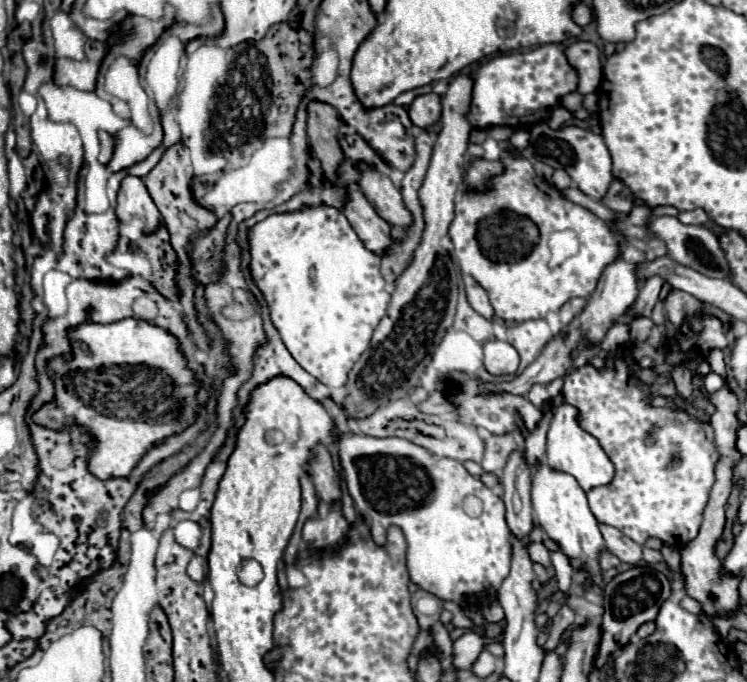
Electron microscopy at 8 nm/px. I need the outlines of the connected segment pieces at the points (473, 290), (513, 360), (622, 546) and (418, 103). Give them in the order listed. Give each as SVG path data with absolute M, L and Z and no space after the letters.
M464 276L464 288L466 288L466 298L470 302L470 306L482 314L486 320L492 320L494 318L494 308L488 300L488 294L486 290L472 278L472 276Z
M488 340L484 344L484 366L490 374L502 376L502 374L516 374L520 364L520 356L508 342L500 340Z
M600 524L602 536L606 540L608 550L620 558L620 562L626 562L630 566L636 566L642 560L642 546L638 546L634 540L626 538L620 530L612 528L612 526L604 526Z
M436 94L418 96L410 104L408 114L410 114L410 120L414 122L414 126L426 130L440 118L440 96L436 96Z

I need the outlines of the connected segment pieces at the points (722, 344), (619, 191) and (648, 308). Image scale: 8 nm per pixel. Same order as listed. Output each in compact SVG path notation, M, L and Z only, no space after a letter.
M700 316L702 324L704 324L704 330L700 334L700 350L706 354L710 348L720 348L724 350L728 346L728 338L722 330L722 322L718 318L712 318L712 316Z
M614 180L610 184L610 190L606 192L606 196L602 198L602 204L608 206L610 210L614 210L616 214L630 214L630 210L634 208L634 196L622 182Z
M652 276L646 280L646 284L642 286L640 290L640 296L638 300L634 302L634 306L628 310L628 318L634 318L634 316L650 316L652 314L652 308L654 304L658 302L658 296L660 296L660 288L664 286L664 278L662 276Z

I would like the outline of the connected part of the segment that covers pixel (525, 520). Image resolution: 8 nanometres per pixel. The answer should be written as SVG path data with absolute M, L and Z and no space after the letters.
M518 436L520 448L512 452L508 464L502 470L502 490L504 490L504 504L506 504L506 522L510 532L518 540L526 540L530 530L534 528L534 510L530 502L530 488L532 488L532 470L522 460L522 436Z

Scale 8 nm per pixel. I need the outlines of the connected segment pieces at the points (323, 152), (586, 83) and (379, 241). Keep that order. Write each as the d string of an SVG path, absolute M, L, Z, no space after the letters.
M320 102L308 104L310 148L322 162L324 176L330 182L338 178L338 168L344 162L344 152L338 142L338 128L340 128L340 118L332 106Z
M574 42L566 48L568 62L578 72L578 92L580 94L592 94L600 86L602 78L602 62L600 62L600 50L592 42Z
M354 192L348 196L344 214L368 250L374 250L374 254L380 256L390 250L390 224L376 214L376 210L370 206L362 192Z

